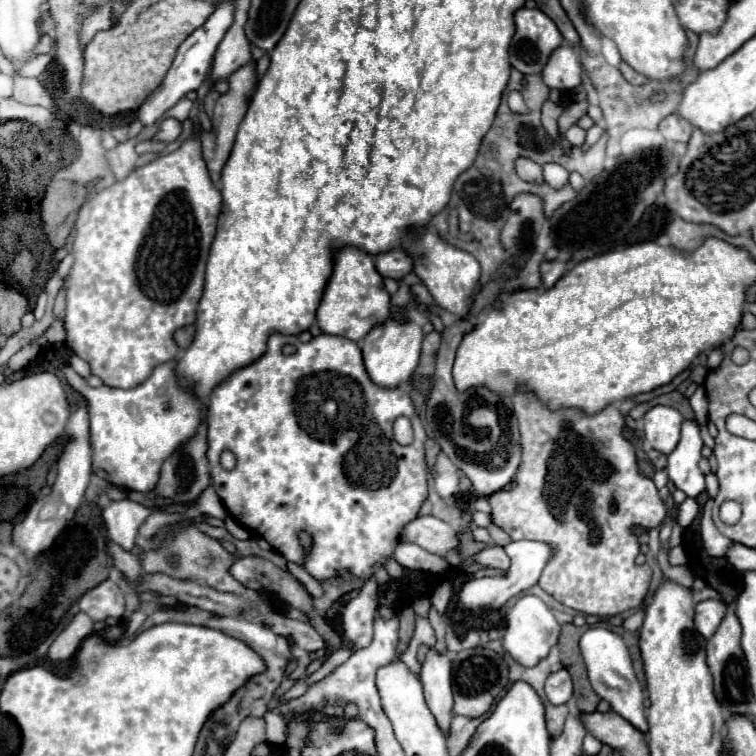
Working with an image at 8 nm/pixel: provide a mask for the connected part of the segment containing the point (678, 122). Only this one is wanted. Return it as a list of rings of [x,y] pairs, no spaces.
[[[673,115],[671,119],[661,123],[661,133],[667,137],[675,137],[675,141],[687,143],[691,137],[691,127],[689,123],[685,123],[685,119],[681,119],[679,115]]]

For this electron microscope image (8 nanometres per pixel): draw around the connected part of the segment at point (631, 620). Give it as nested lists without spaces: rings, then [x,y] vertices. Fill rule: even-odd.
[[[639,609],[639,611],[635,611],[631,617],[627,617],[623,621],[623,627],[629,629],[629,631],[637,631],[641,627],[641,623],[643,623],[643,617],[645,617],[645,609]]]

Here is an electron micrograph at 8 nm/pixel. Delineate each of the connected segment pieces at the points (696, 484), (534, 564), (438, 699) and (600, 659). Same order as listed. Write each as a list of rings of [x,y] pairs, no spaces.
[[[683,421],[681,441],[667,455],[667,473],[677,489],[685,491],[687,497],[697,497],[705,489],[705,477],[701,475],[701,435],[699,425],[695,421]]]
[[[521,539],[521,541],[511,541],[509,545],[505,545],[505,551],[509,551],[511,557],[511,569],[507,575],[503,577],[473,577],[471,581],[467,581],[459,593],[459,609],[461,611],[477,611],[477,609],[485,609],[485,607],[503,607],[509,597],[519,595],[521,591],[533,587],[539,577],[543,567],[547,565],[547,561],[553,557],[553,547],[549,543],[543,541],[529,541],[529,539]]]
[[[431,649],[427,653],[419,679],[425,689],[425,701],[431,713],[435,715],[439,729],[447,735],[451,719],[453,719],[453,691],[451,691],[449,659],[445,655],[439,655],[435,649]]]
[[[591,627],[585,633],[591,633],[591,635],[581,637],[581,655],[585,659],[593,691],[601,699],[609,701],[611,709],[615,713],[619,713],[623,719],[627,719],[635,729],[639,729],[641,733],[647,733],[645,697],[643,697],[643,689],[639,693],[639,681],[635,677],[631,657],[629,657],[629,651],[627,651],[623,637],[609,631],[609,629],[603,629],[603,627]]]

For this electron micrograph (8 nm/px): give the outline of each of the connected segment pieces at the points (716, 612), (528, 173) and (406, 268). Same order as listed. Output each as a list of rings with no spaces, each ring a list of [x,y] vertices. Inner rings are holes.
[[[709,599],[709,601],[697,603],[697,607],[695,607],[695,627],[697,627],[697,631],[705,639],[709,639],[717,631],[721,619],[725,617],[725,611],[727,611],[727,605],[721,603],[721,601]]]
[[[517,157],[515,159],[515,173],[523,179],[523,181],[529,181],[529,183],[541,183],[543,181],[543,171],[541,171],[541,165],[537,165],[535,161],[527,159],[527,157]]]
[[[403,247],[393,249],[393,251],[377,255],[375,257],[375,267],[383,277],[391,277],[391,279],[399,281],[413,271],[413,257]]]

